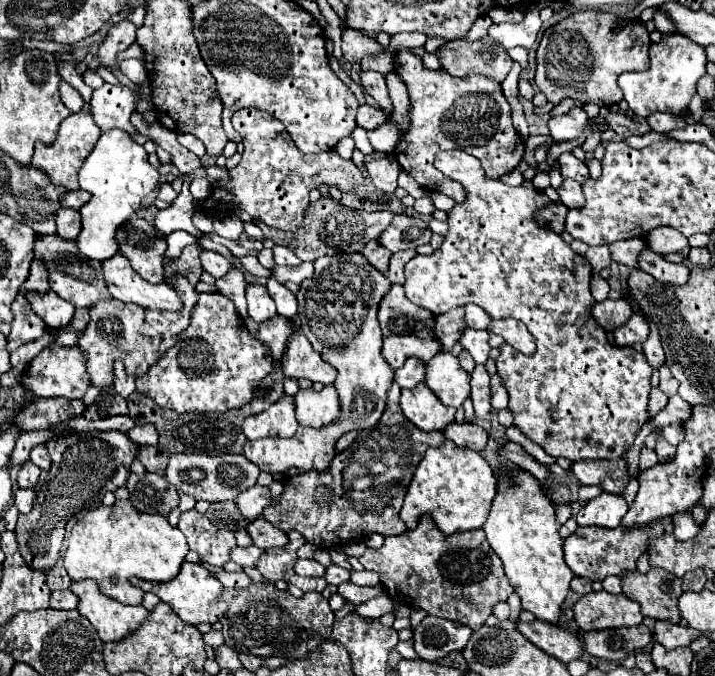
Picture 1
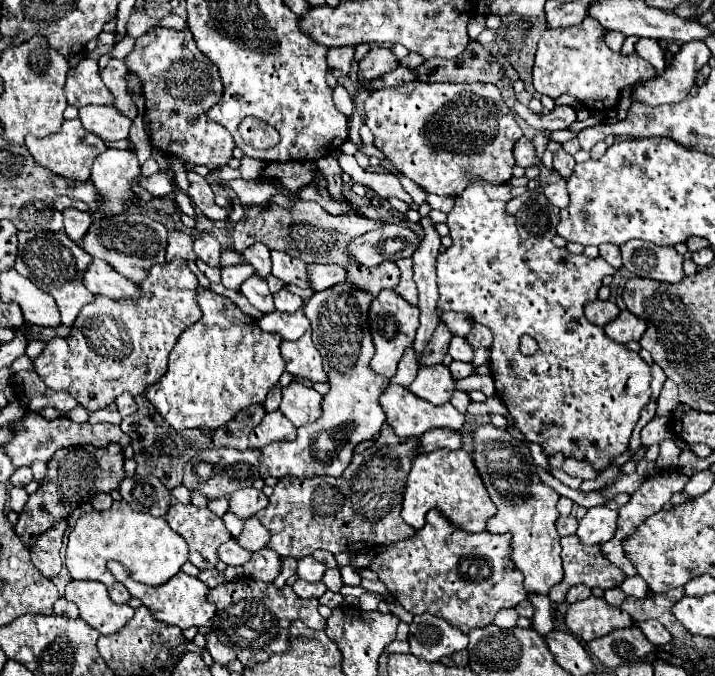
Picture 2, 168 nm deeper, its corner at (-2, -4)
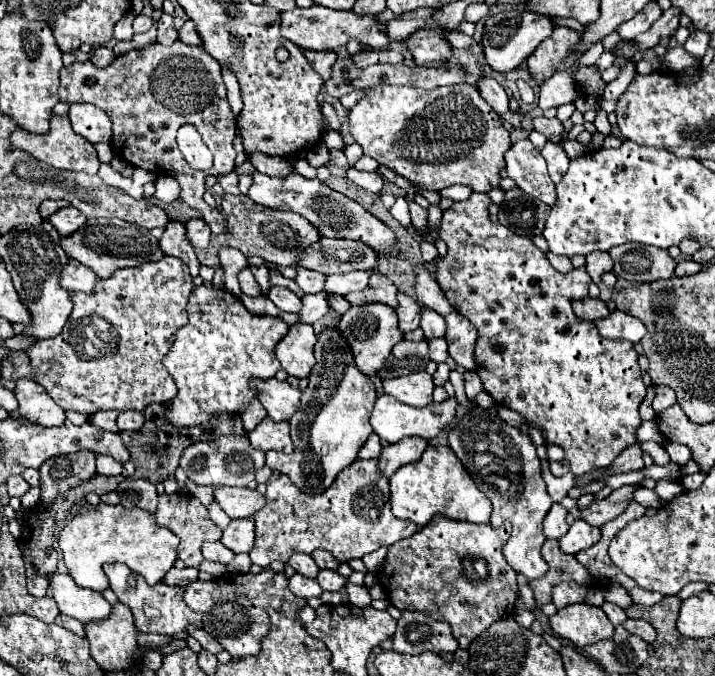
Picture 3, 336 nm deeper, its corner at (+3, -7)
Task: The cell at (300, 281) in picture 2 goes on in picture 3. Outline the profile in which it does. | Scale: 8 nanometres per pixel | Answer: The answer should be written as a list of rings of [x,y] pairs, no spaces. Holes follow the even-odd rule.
[[[298,266],[296,268],[296,278],[294,282],[302,288],[304,294],[316,294],[322,290],[322,284],[324,284],[324,276],[314,272],[314,270],[308,270],[308,268],[302,268]]]

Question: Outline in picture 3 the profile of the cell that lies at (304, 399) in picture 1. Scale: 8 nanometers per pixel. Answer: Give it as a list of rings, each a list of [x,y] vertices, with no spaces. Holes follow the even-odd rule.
[[[276,378],[268,382],[254,382],[254,390],[258,392],[258,400],[274,422],[290,420],[292,414],[300,408],[302,392],[292,388],[288,382],[278,382]]]

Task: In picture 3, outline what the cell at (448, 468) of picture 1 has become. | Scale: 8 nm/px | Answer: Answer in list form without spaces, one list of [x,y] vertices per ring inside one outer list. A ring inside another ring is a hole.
[[[428,446],[418,462],[398,468],[390,478],[390,502],[392,514],[400,520],[410,520],[420,528],[430,522],[434,514],[442,514],[452,520],[468,520],[476,524],[490,522],[492,504],[482,492],[478,492],[472,476],[462,462],[454,456],[450,446]]]

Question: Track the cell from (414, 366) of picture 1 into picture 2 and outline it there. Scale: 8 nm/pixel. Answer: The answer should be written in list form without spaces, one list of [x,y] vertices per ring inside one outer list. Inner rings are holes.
[[[423,217],[419,221],[423,227],[423,239],[417,251],[413,253],[413,279],[419,289],[419,311],[421,311],[421,325],[417,329],[415,337],[415,353],[419,355],[427,341],[431,339],[431,333],[439,325],[439,315],[437,315],[437,301],[439,301],[439,291],[437,291],[437,277],[435,277],[435,259],[439,253],[439,233],[435,229],[435,223],[431,217]]]

